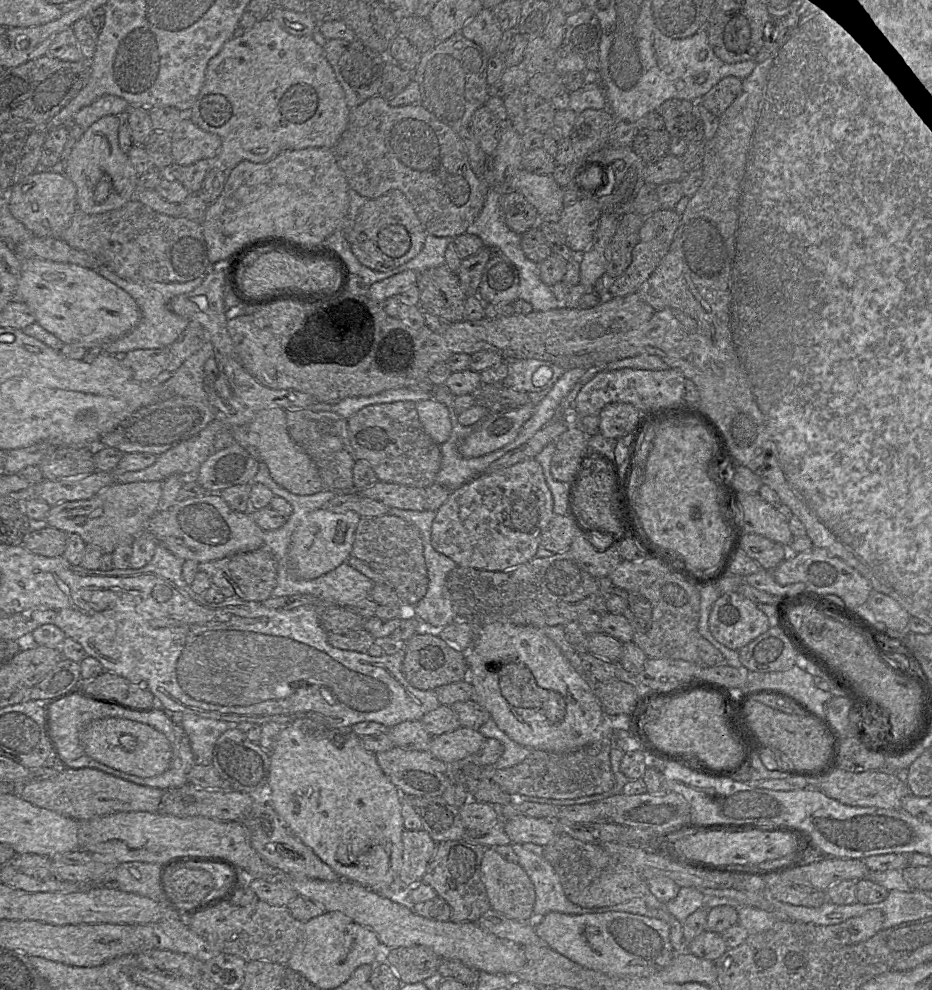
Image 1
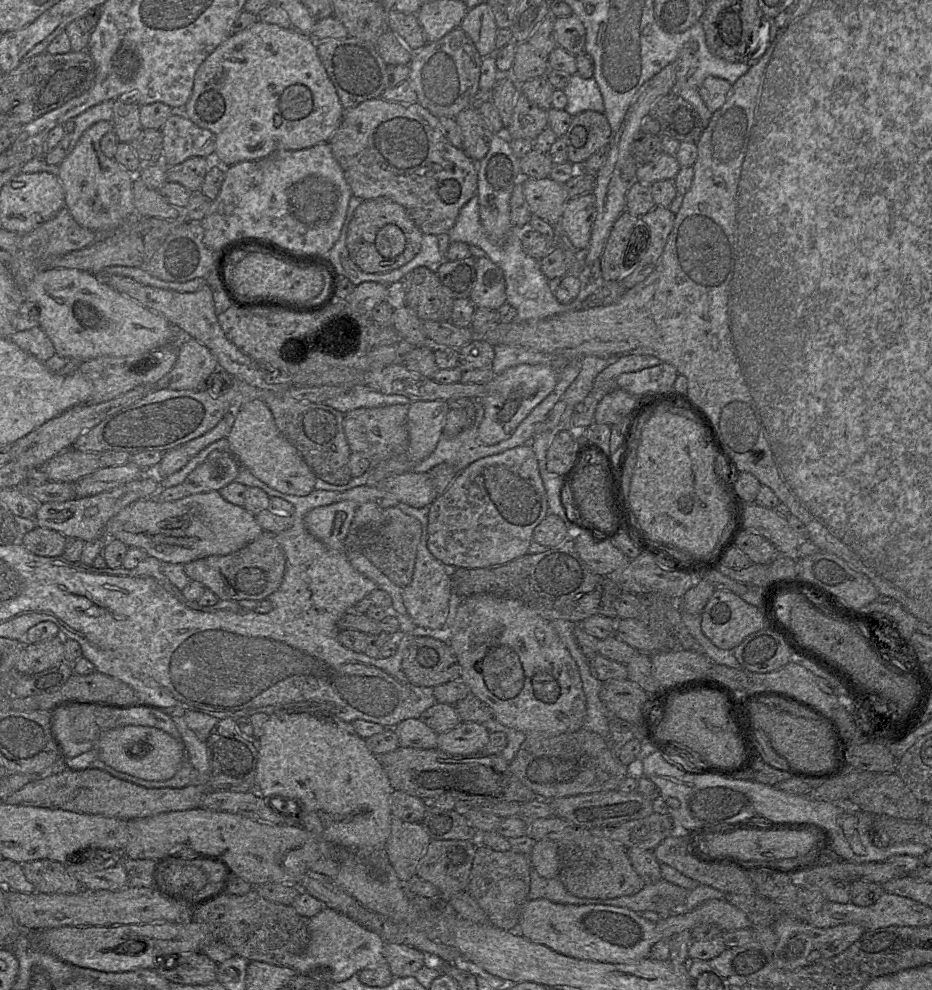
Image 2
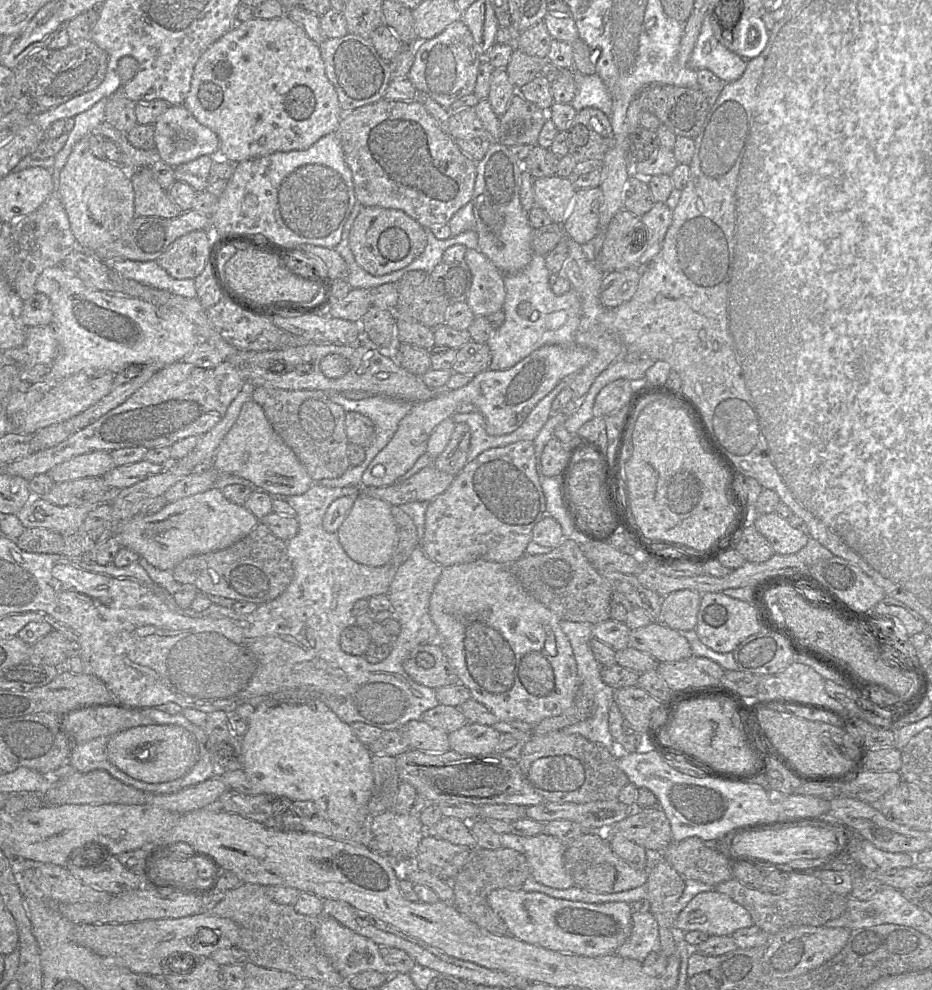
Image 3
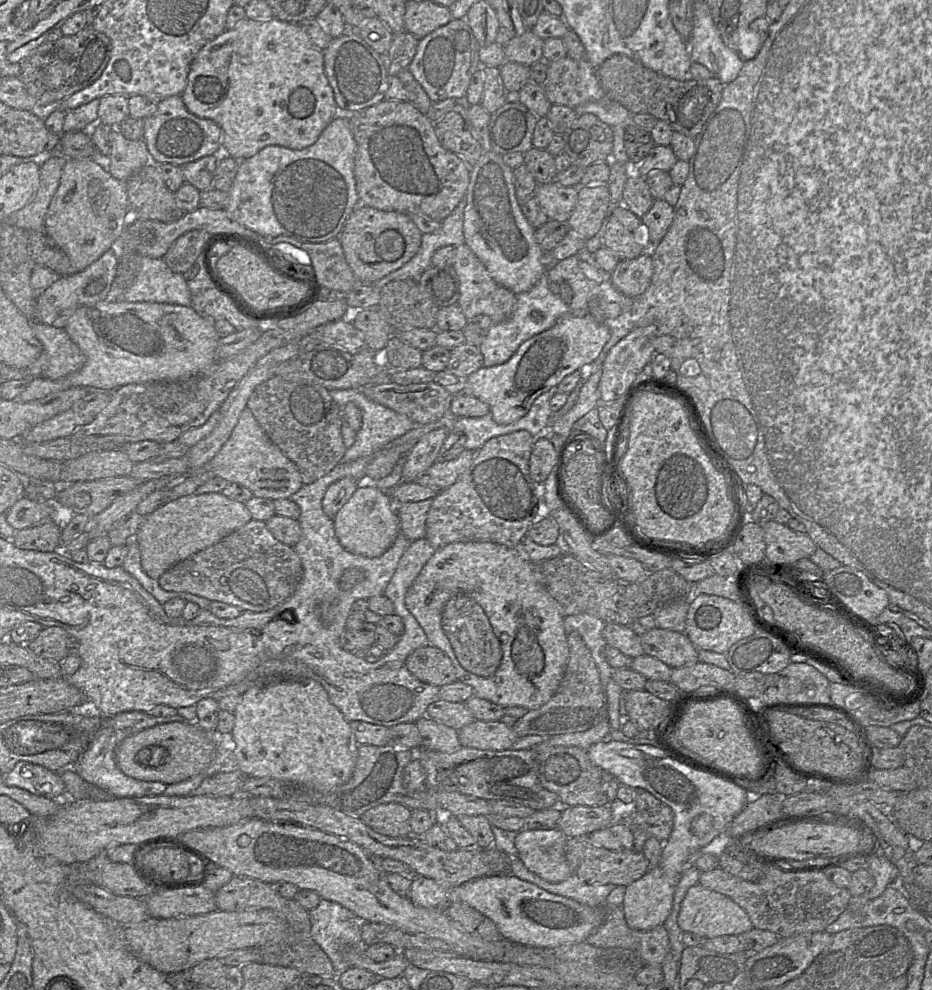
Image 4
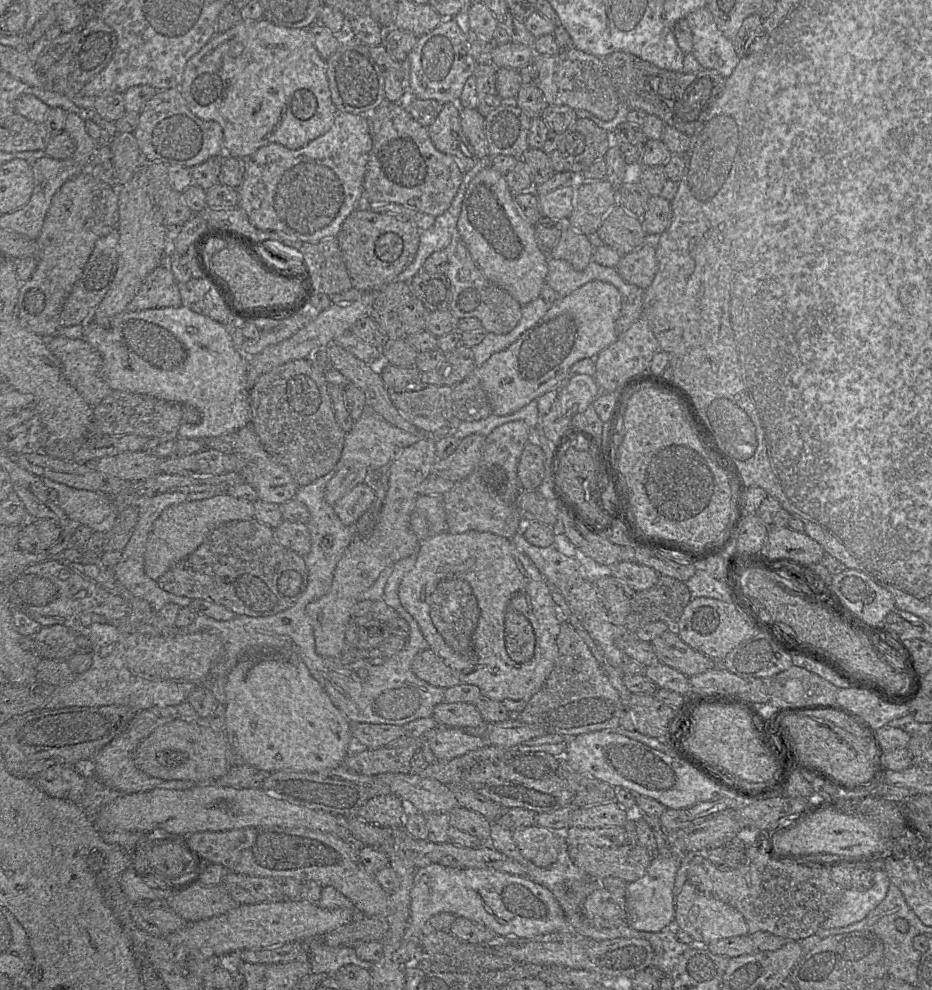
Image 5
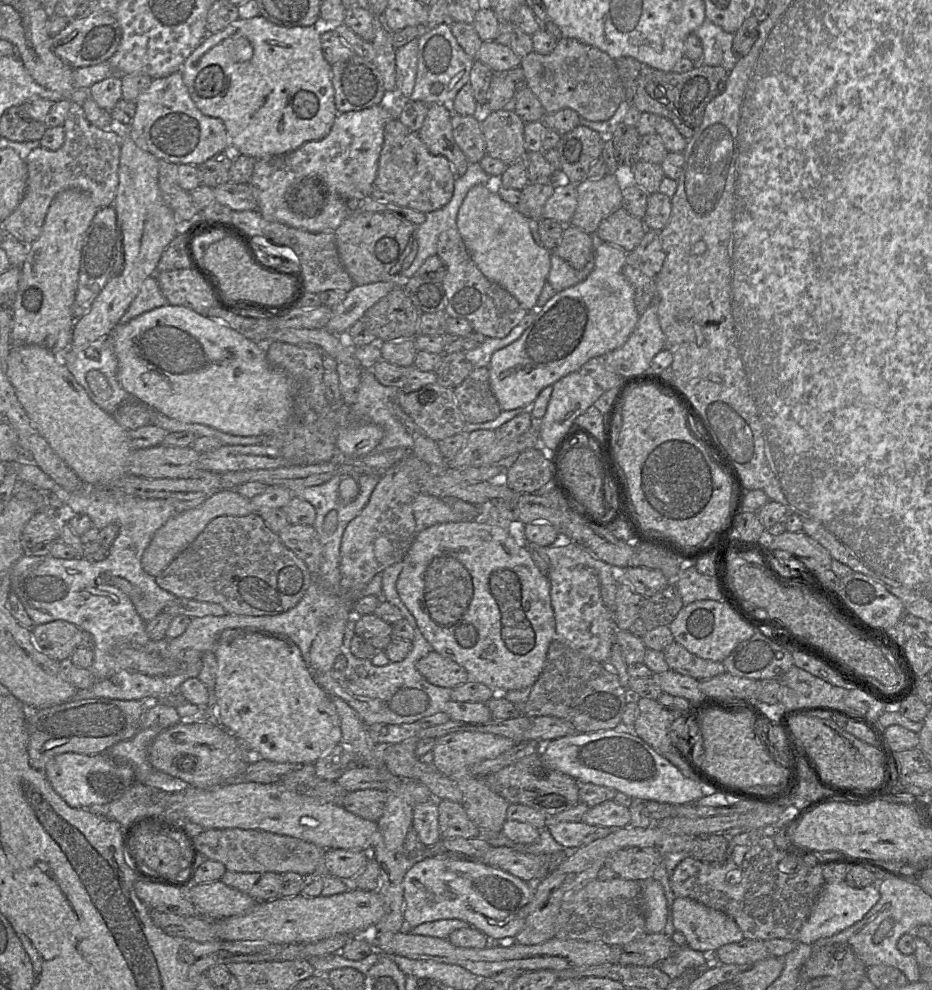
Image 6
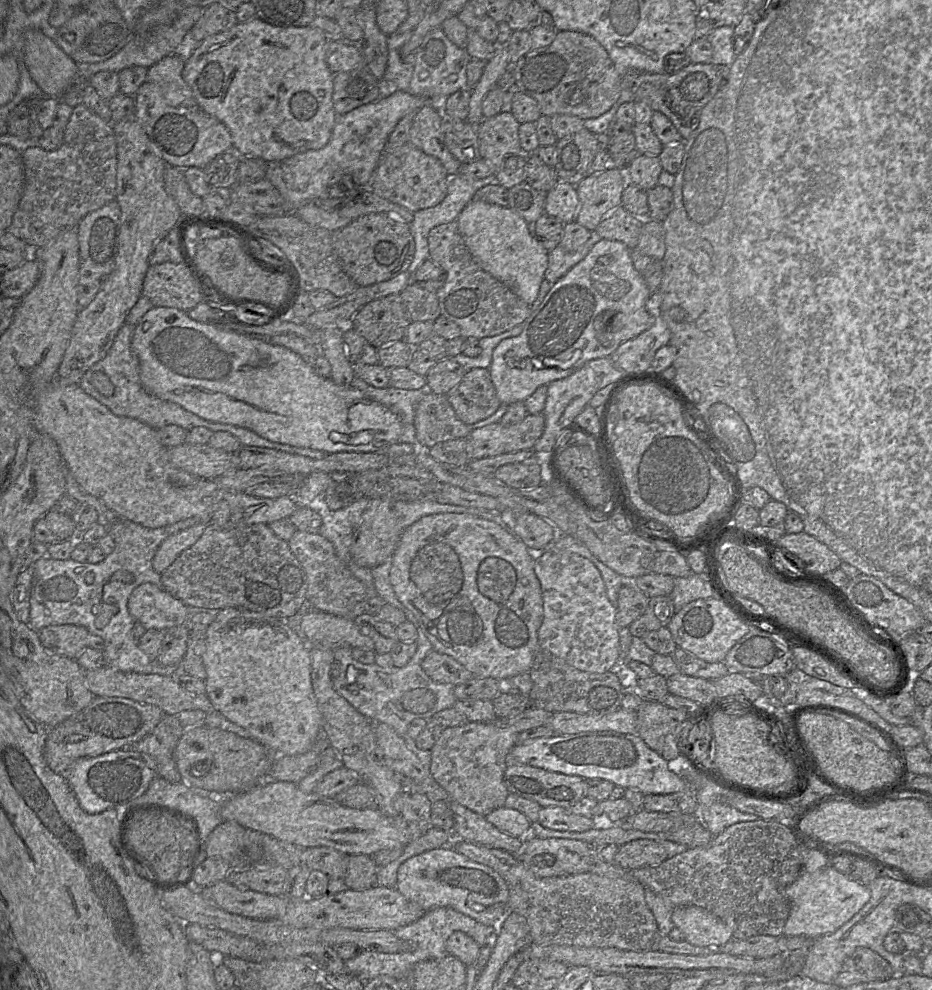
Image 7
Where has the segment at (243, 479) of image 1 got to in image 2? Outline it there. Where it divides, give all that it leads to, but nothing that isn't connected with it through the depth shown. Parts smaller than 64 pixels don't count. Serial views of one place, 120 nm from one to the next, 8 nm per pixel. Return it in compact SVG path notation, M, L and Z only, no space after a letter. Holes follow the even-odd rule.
M231 453L213 461L205 461L192 471L182 483L190 494L219 491L235 482L240 464Z

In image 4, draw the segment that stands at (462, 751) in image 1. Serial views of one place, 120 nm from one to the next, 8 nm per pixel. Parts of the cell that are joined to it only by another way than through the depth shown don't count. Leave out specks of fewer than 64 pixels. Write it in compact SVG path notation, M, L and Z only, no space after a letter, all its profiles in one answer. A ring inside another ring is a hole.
M481 720L460 729L458 737L461 747L494 751L509 750L518 739L514 729L505 723Z

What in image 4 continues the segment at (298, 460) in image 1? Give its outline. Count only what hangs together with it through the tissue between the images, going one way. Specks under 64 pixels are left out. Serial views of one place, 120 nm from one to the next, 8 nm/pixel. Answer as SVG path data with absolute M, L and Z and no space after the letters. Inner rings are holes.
M246 407L230 437L204 467L207 475L248 488L254 497L270 500L290 499L304 485L297 465L273 443Z

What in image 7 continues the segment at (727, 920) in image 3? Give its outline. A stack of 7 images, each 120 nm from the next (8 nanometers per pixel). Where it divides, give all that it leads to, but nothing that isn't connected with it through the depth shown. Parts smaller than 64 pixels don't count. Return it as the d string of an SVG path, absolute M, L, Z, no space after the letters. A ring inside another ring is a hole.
M695 905L675 907L672 921L685 935L685 941L696 946L723 947L733 938L731 928L721 918Z

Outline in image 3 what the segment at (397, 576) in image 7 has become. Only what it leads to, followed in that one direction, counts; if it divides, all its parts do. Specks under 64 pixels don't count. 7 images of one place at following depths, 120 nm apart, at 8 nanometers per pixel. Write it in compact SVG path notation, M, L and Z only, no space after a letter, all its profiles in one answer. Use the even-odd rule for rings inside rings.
M476 560L443 569L430 598L430 616L438 629L438 644L442 647L449 663L456 672L459 683L470 691L471 698L488 708L499 721L521 720L535 725L545 718L558 716L568 709L579 685L577 662L569 639L560 627L561 620L551 610L531 597L515 577L509 564L488 560Z

